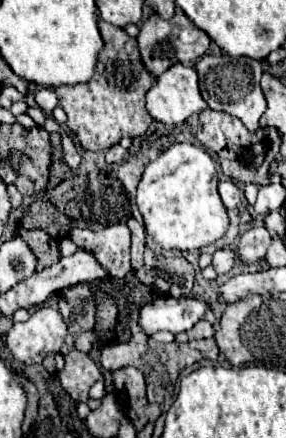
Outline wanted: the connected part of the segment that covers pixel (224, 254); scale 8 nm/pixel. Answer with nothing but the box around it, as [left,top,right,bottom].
[211,249,237,275]

